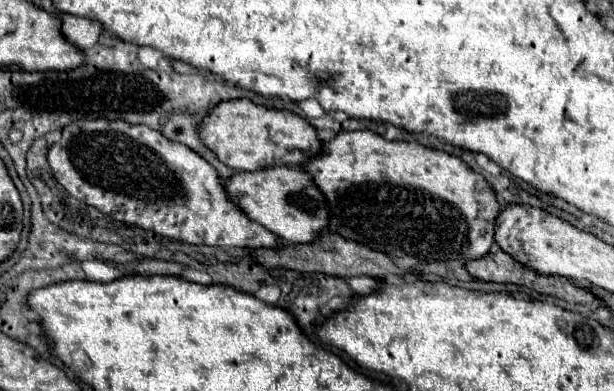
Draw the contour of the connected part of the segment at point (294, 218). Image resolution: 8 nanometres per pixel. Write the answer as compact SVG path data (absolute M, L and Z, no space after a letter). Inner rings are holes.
M262 168L256 172L234 172L224 182L224 188L230 200L252 220L260 226L268 228L280 240L288 244L306 244L316 240L318 232L328 224L328 206L324 196L312 184L310 176L302 172L302 168Z

